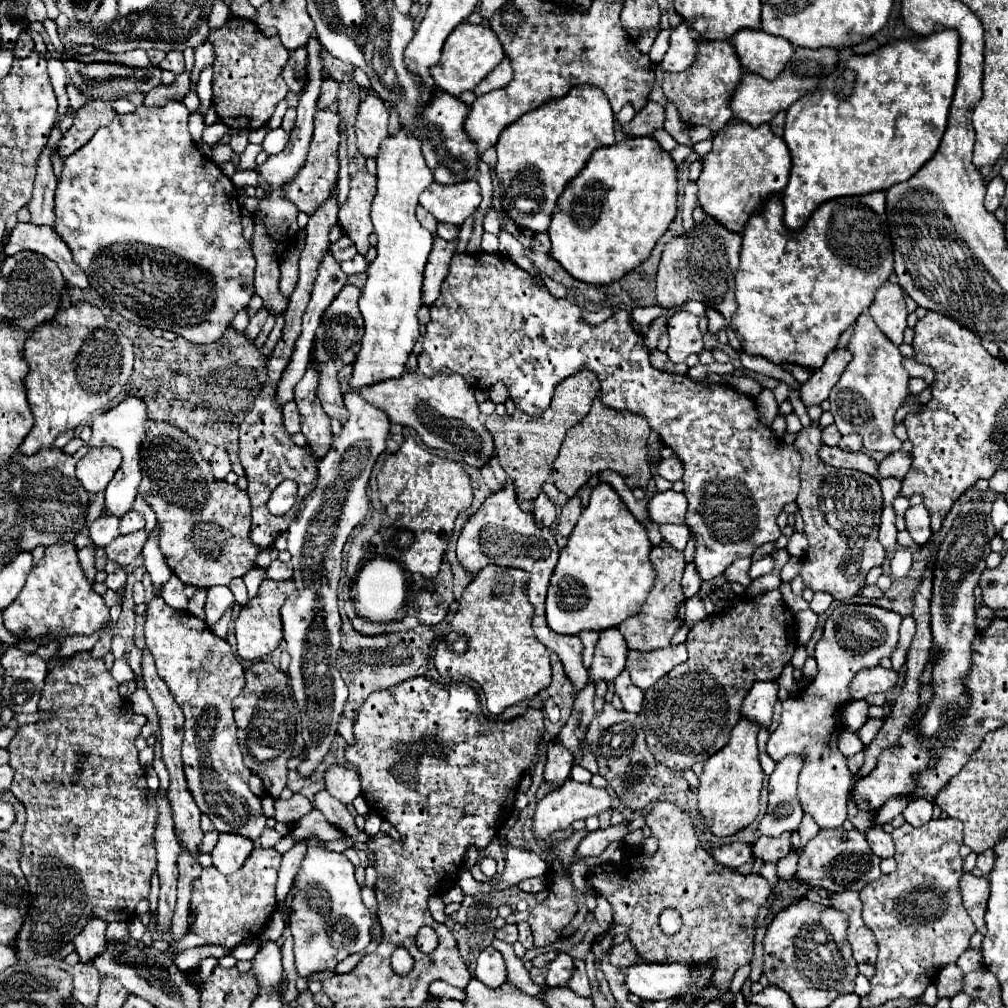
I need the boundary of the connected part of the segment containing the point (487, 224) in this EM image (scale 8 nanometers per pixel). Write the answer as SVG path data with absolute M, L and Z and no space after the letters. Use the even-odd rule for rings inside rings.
M492 209L492 211L486 215L486 219L484 219L484 231L494 233L494 235L498 235L498 233L502 231L500 221L498 221L498 217L496 217L496 211L494 211L494 209Z

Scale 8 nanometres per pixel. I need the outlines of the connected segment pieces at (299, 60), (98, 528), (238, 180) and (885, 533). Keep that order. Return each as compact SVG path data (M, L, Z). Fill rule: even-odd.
M306 47L296 49L296 51L292 51L288 63L282 69L282 77L284 77L286 85L290 87L290 91L294 91L294 93L300 93L302 87L304 87L304 79L306 79L306 71L304 71L306 57L308 57L306 55Z
M100 515L92 525L90 525L90 539L98 547L106 547L110 541L114 541L120 535L118 531L118 517L112 515Z
M254 169L254 171L236 171L232 175L232 183L236 187L246 187L246 185L252 185L252 187L260 187L260 173Z
M884 505L878 539L880 539L880 543L882 543L882 547L884 547L886 551L894 551L894 549L898 547L896 535L898 535L898 529L896 529L896 513L894 513L892 505Z

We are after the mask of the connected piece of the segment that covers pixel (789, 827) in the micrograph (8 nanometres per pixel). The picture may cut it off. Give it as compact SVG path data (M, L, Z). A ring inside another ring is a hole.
M790 755L788 759L782 759L774 773L768 779L768 809L760 819L760 825L756 829L758 837L780 837L782 833L796 831L802 821L802 807L796 797L796 785L798 785L798 773L800 773L800 757Z

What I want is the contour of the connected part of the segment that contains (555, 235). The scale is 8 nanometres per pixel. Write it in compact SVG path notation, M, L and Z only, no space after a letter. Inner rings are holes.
M628 137L620 143L614 143L614 145L608 145L608 147L600 147L592 153L592 157L588 159L586 167L580 171L580 175L576 175L576 179L572 179L564 193L560 195L558 203L556 203L556 209L554 209L554 215L552 215L552 223L550 223L550 229L548 229L548 235L550 235L550 241L552 241L552 249L550 249L550 255L578 281L584 281L588 285L606 285L610 281L616 281L620 277L624 277L628 271L632 271L634 267L638 267L644 259L648 259L652 247L656 245L656 241L666 233L668 225L674 221L676 217L676 199L678 199L678 191L676 191L676 163L672 159L672 155L668 151L664 151L660 147L660 143L654 139L654 137Z

